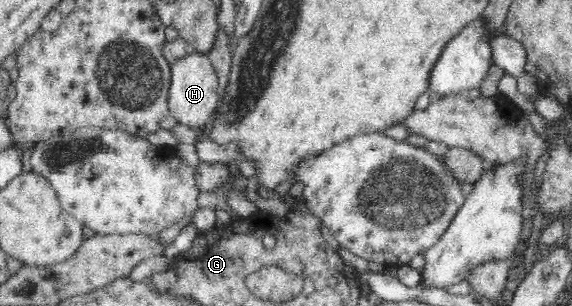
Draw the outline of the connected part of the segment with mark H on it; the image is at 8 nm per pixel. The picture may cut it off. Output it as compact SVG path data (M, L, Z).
M192 51L184 58L169 65L170 86L168 88L168 110L179 125L186 126L192 131L202 131L212 120L218 103L218 79L214 73L211 60L202 53Z

